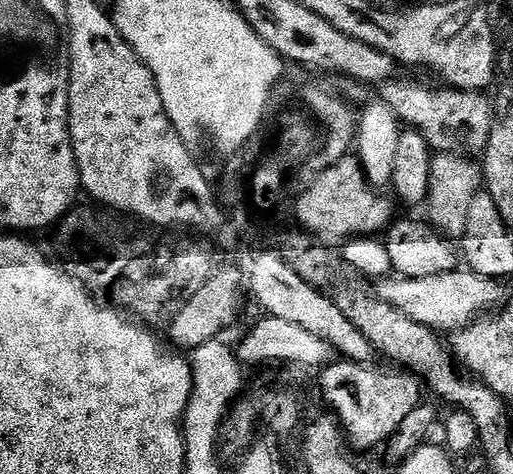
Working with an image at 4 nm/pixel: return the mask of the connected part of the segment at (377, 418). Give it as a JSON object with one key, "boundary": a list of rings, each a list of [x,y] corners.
{"boundary":[[[335,359],[318,374],[318,376],[320,375],[319,389],[323,392],[324,399],[327,400],[326,408],[339,418],[339,426],[343,428],[348,446],[355,451],[358,449],[375,449],[379,444],[380,448],[390,440],[401,423],[409,416],[409,413],[421,404],[421,397],[419,397],[420,378],[410,371],[400,371],[395,367],[378,369],[377,366],[378,364],[375,363],[362,365],[356,361]]]}

